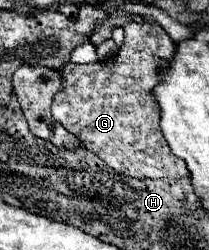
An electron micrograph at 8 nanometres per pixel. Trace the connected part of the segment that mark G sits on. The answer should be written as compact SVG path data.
M130 23L130 25L126 25L124 33L126 33L124 45L122 45L122 47L118 49L118 53L116 53L114 57L110 57L108 61L96 61L96 63L88 63L88 65L74 65L74 63L70 63L70 69L60 69L62 79L64 79L64 91L62 91L62 93L58 93L58 95L54 97L54 101L52 101L52 117L54 117L58 123L62 123L62 125L64 125L70 133L74 133L76 137L80 137L80 139L82 139L82 143L84 143L84 147L86 147L88 151L96 153L102 161L106 161L106 163L108 163L114 171L118 171L118 173L122 173L122 175L136 177L136 179L188 177L186 163L184 163L182 159L178 159L178 157L170 151L170 147L168 147L168 143L166 143L166 139L164 139L164 135L162 135L162 131L160 131L160 125L158 125L158 121L160 121L160 107L158 107L156 99L152 97L154 87L162 81L162 69L164 69L164 65L166 65L166 63L170 63L170 59L172 59L172 57L174 57L174 53L176 53L176 45L172 43L172 39L166 35L166 31L164 31L158 23L144 23L144 25L134 25L134 23Z

